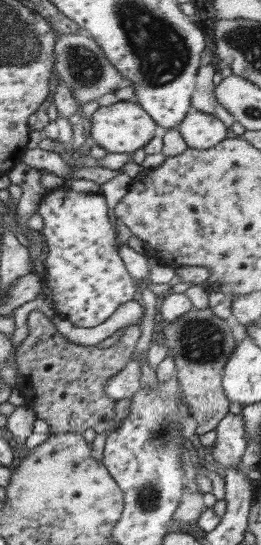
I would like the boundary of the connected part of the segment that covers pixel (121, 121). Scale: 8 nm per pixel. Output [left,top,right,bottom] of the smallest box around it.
[91,100,159,153]

